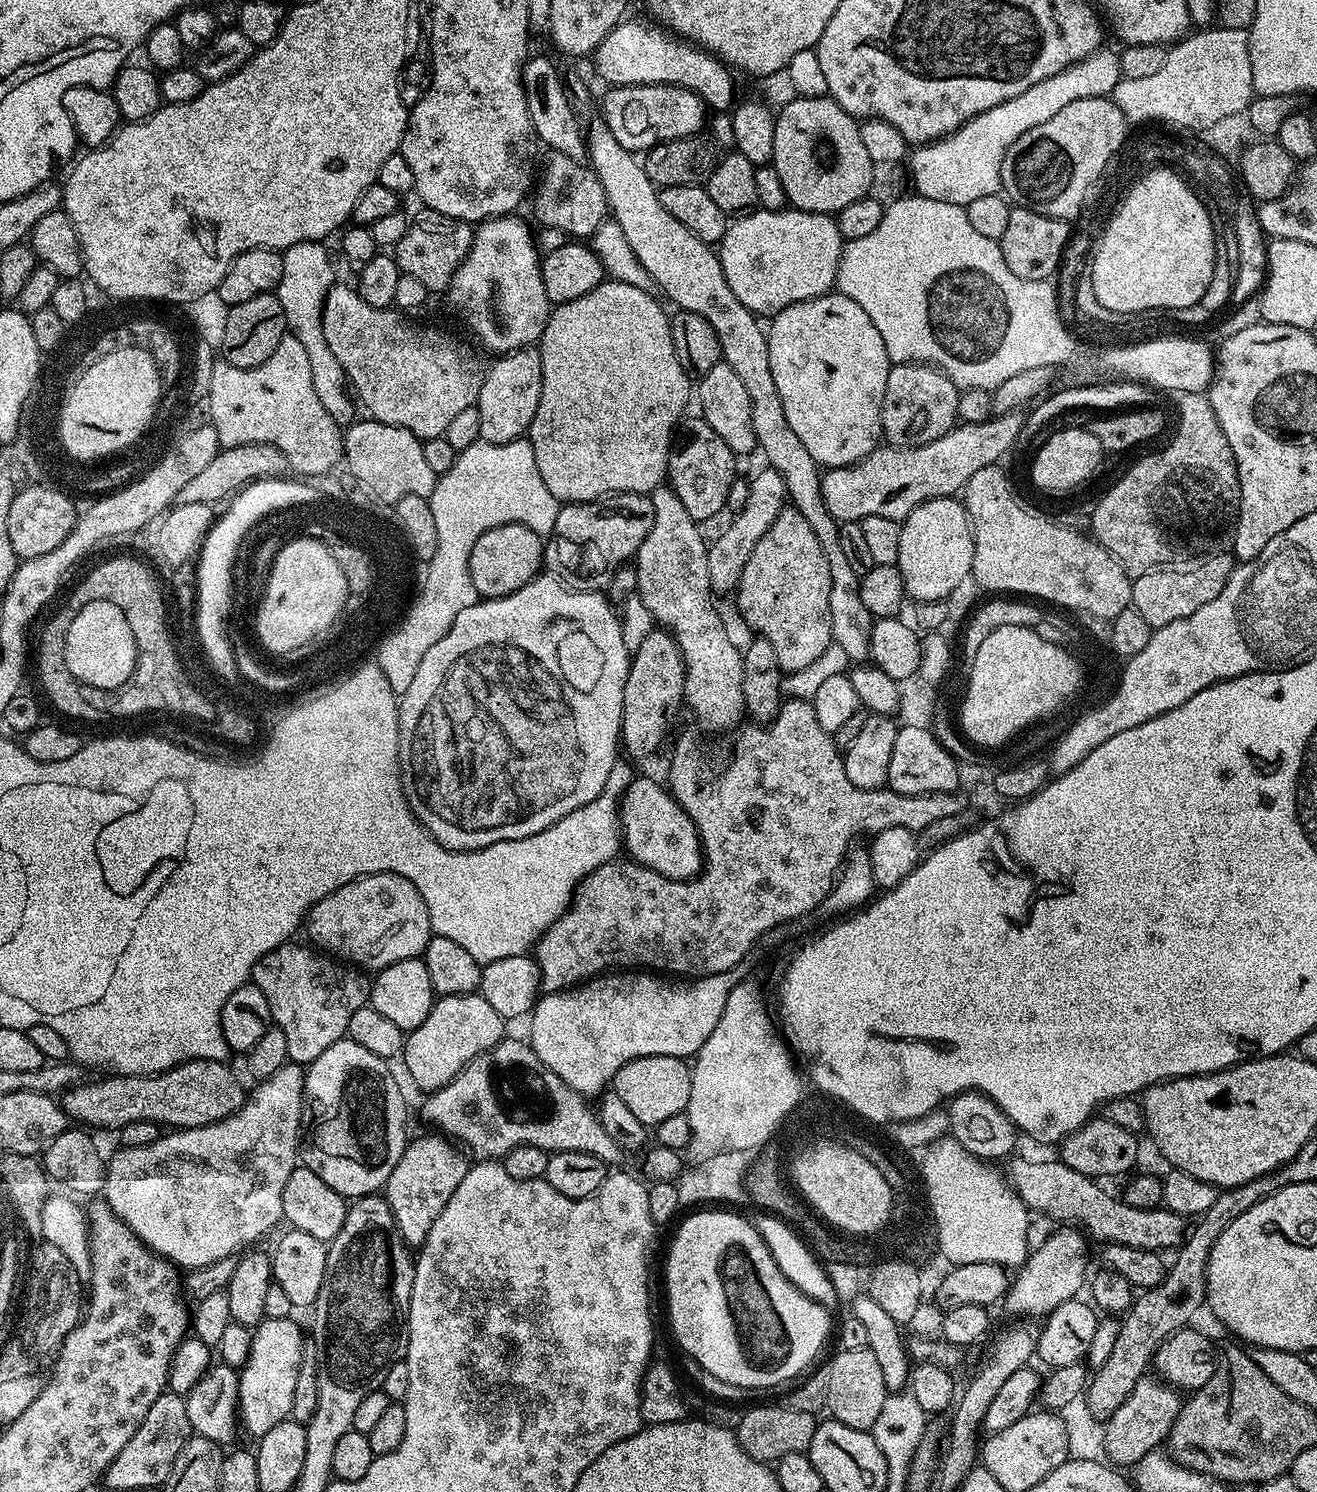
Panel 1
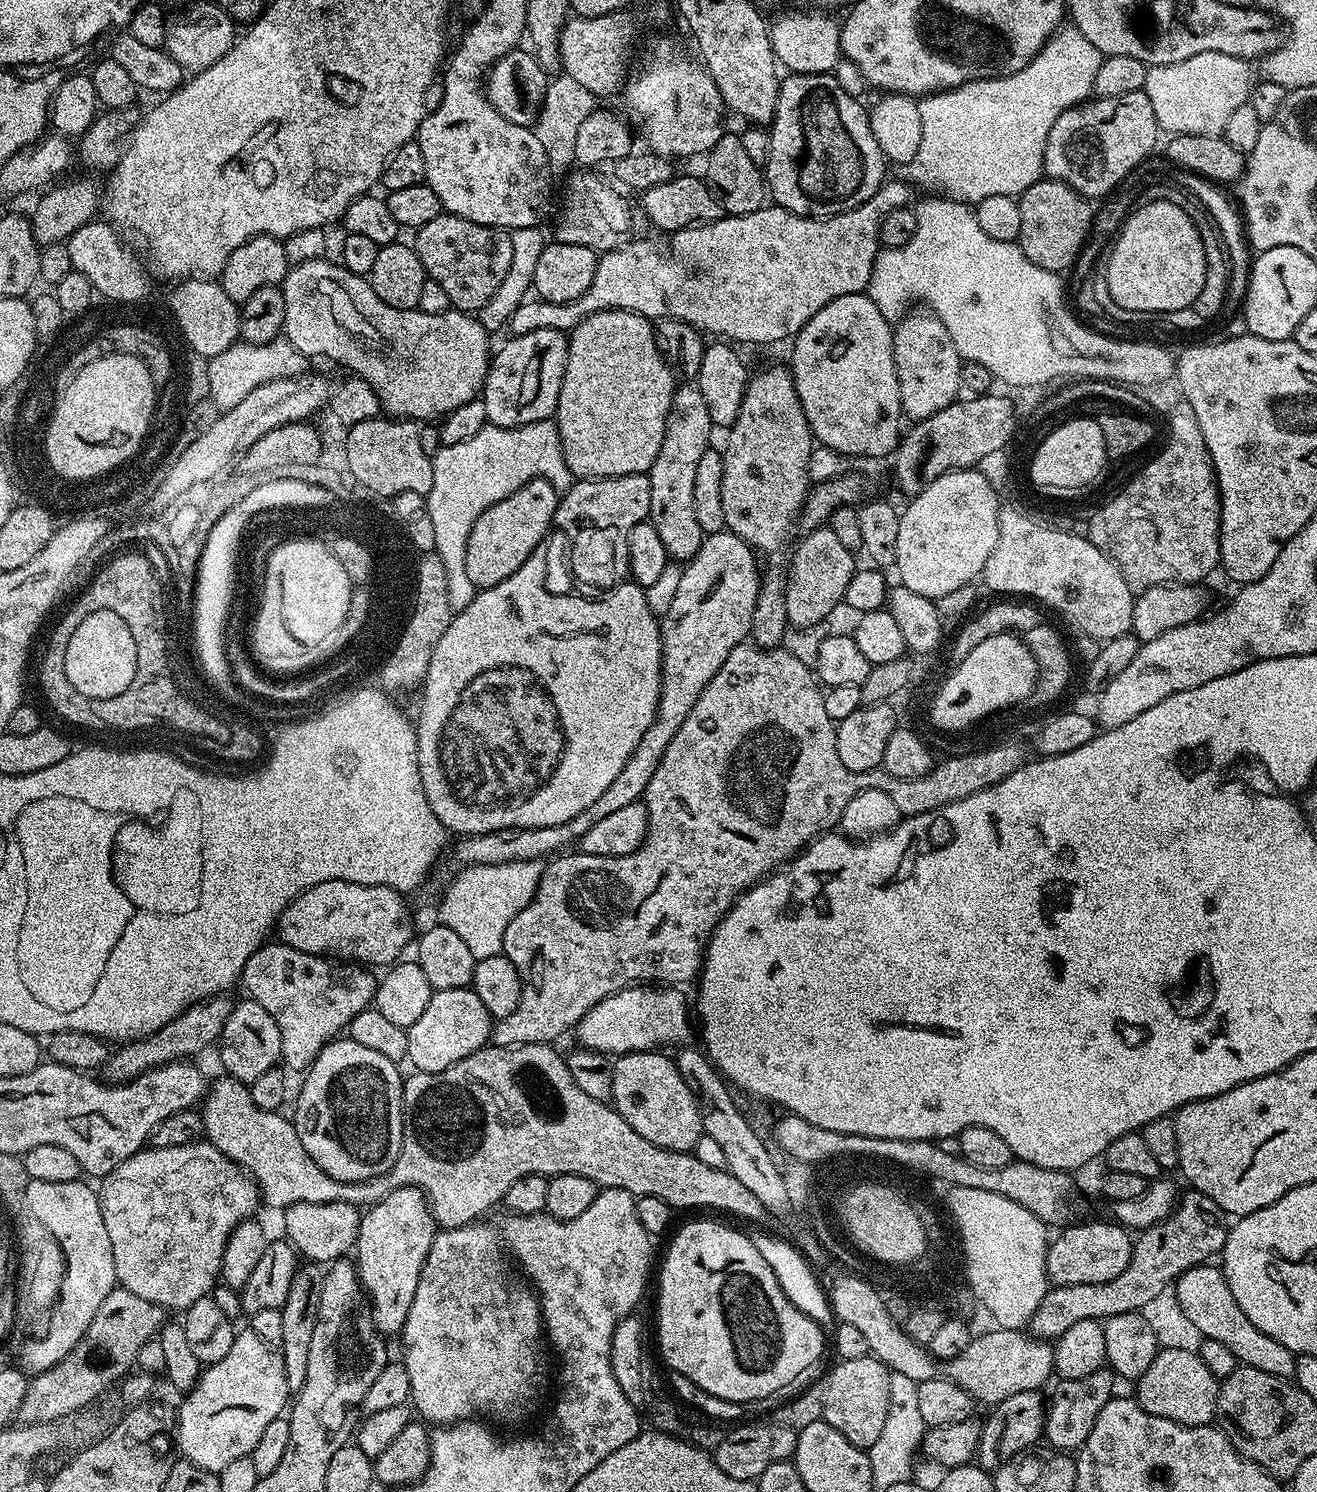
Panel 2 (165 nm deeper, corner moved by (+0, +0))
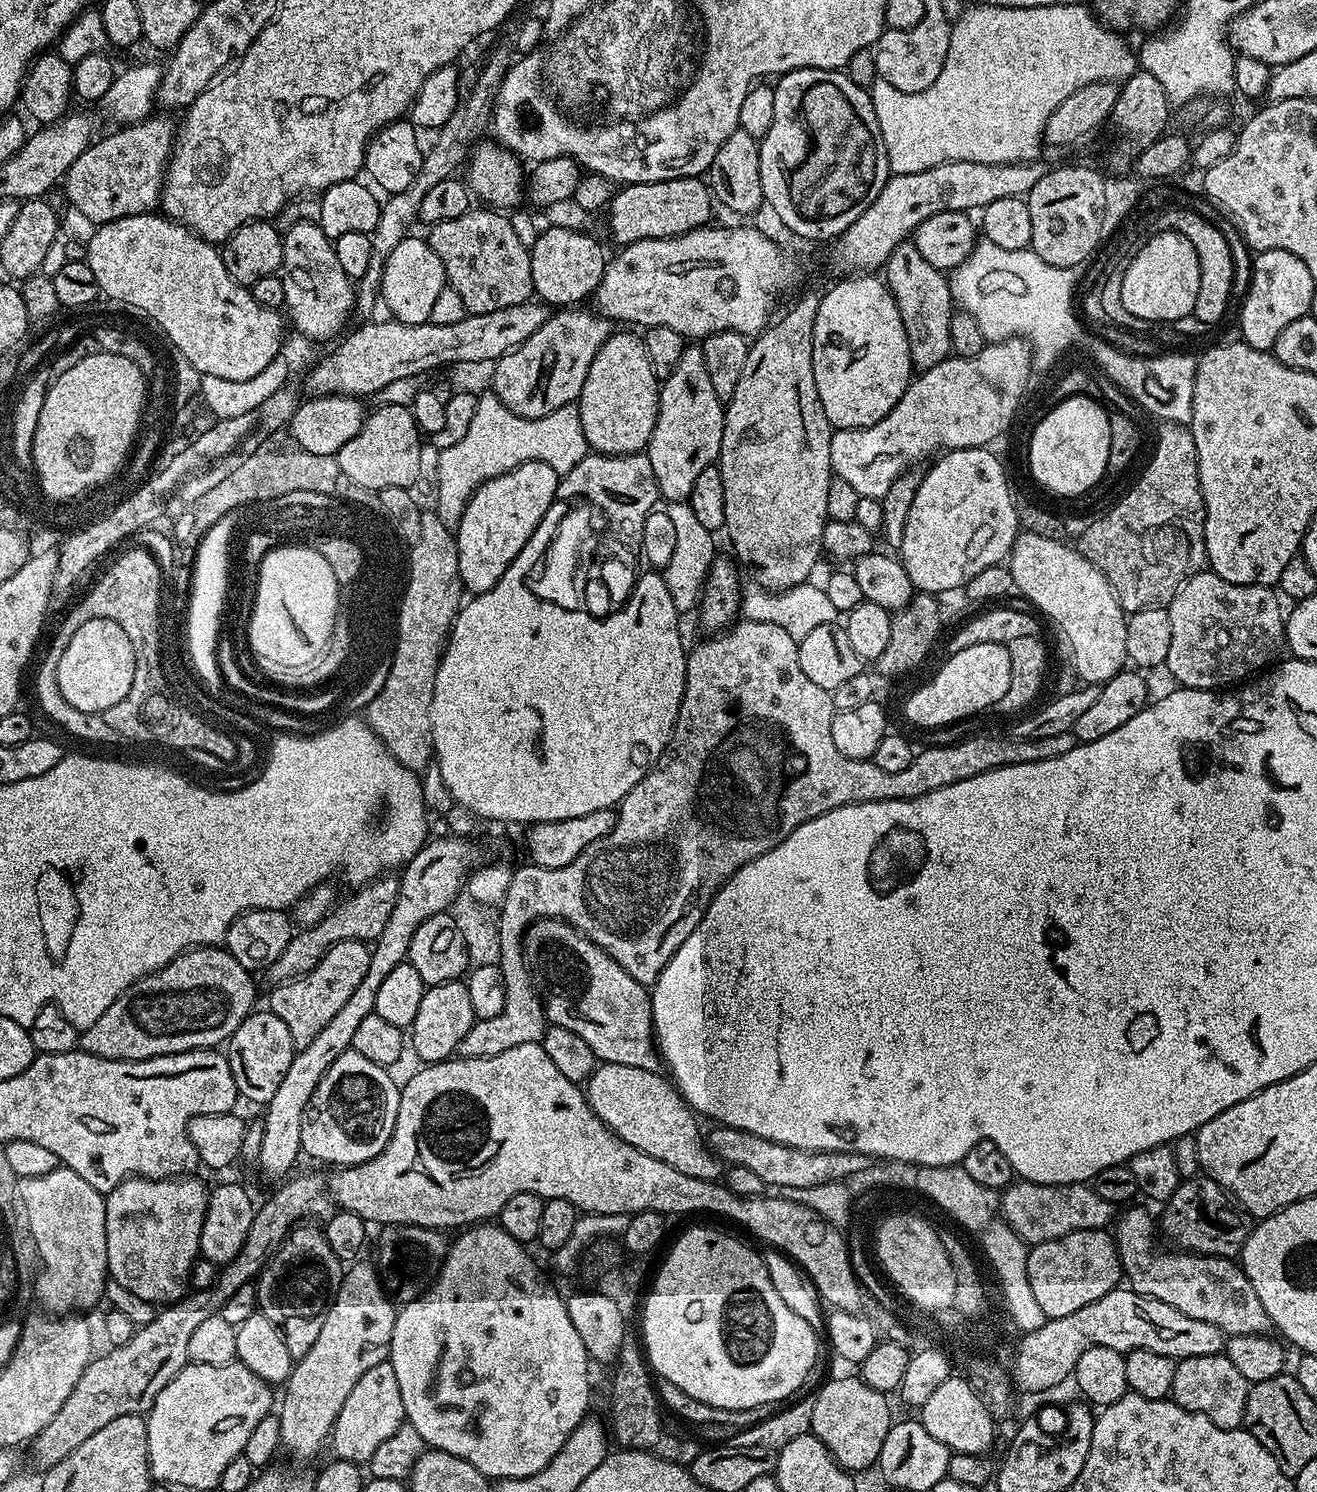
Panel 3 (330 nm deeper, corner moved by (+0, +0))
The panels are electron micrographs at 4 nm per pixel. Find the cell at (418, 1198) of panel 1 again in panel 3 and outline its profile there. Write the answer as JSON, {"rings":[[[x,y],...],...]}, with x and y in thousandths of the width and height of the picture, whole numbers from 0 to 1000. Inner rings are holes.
{"rings":[[[268,847],[262,852],[257,867],[251,875],[251,881],[248,881],[248,886],[238,902],[235,902],[235,906],[222,914],[222,920],[214,930],[216,939],[211,941],[214,956],[213,966],[225,976],[242,975],[243,970],[245,968],[247,970],[251,963],[260,940],[263,940],[272,924],[275,924],[278,918],[295,912],[302,877],[296,871],[286,851],[282,847],[273,847]]]}

